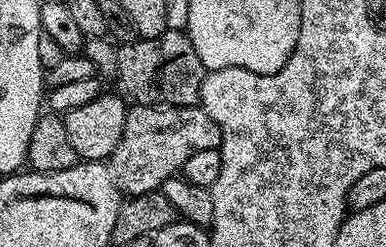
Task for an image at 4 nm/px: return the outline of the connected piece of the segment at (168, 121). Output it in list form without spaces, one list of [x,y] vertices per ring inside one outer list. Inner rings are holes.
[[[139,105],[129,109],[123,123],[123,139],[107,162],[117,188],[129,197],[156,193],[166,179],[174,176],[199,151],[220,146],[219,127],[197,105]]]

